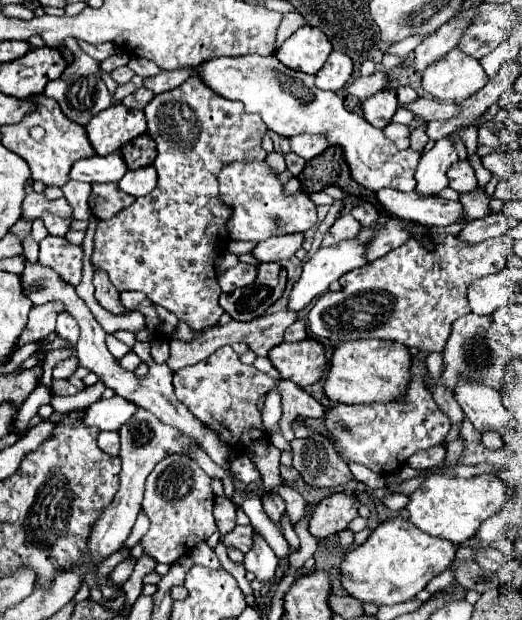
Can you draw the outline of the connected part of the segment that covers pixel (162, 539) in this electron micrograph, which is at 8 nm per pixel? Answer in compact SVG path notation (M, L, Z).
M166 456L146 480L142 512L150 518L148 532L140 538L144 554L162 564L174 564L202 540L216 532L212 506L212 478L188 456Z

